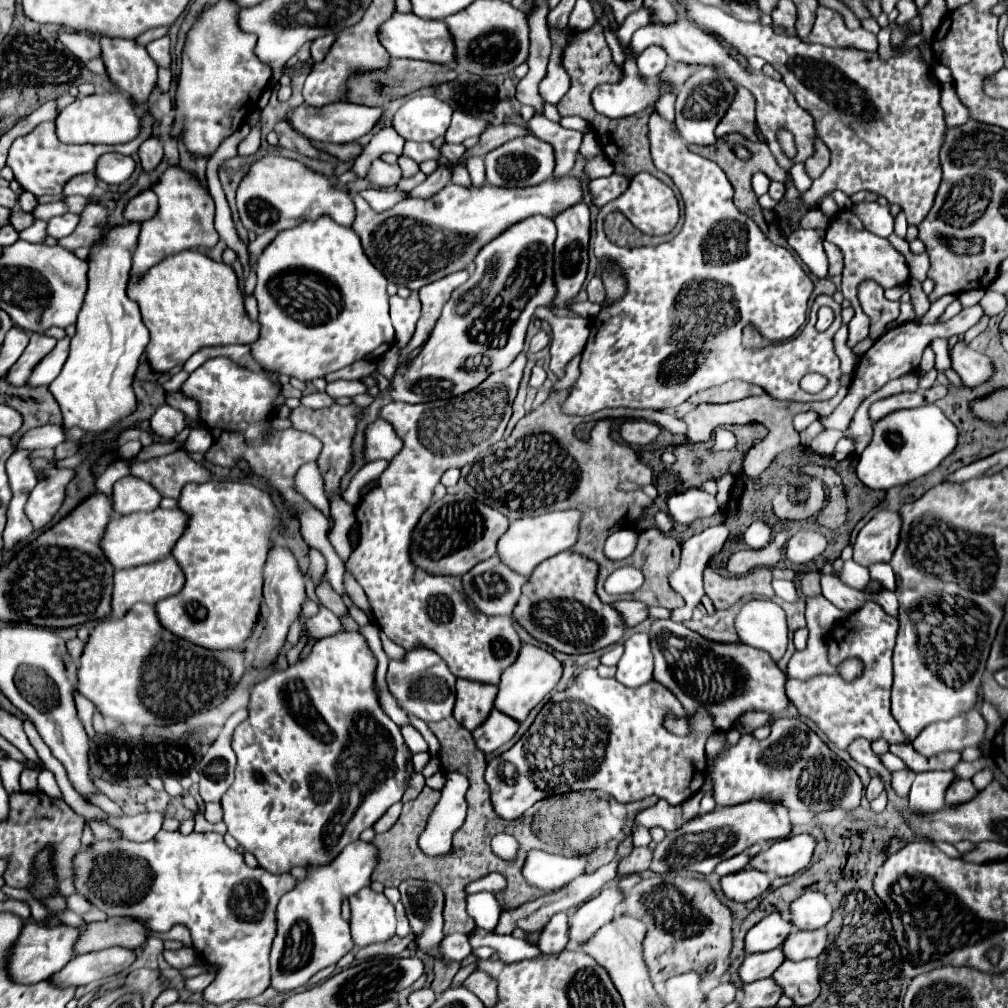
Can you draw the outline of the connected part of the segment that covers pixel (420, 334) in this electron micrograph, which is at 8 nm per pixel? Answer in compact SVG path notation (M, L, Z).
M467 270L463 272L455 272L451 276L445 276L429 286L425 286L423 290L419 290L419 300L421 300L421 318L417 322L415 334L411 336L409 344L405 348L401 348L399 358L405 360L407 354L411 354L415 348L419 348L421 344L425 344L425 340L429 338L429 332L433 330L443 304L449 300L449 294L453 292L455 286L461 286L467 280Z

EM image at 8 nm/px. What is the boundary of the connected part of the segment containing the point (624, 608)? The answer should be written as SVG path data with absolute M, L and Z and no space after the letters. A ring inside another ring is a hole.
M619 600L619 602L613 602L613 608L623 616L623 622L627 628L631 628L647 618L647 606L637 600Z

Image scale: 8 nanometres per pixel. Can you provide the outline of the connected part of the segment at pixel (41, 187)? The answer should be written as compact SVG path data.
M148 109L145 114L140 114L141 131L137 140L129 140L125 144L117 146L105 146L105 144L63 144L55 136L55 124L53 122L43 122L39 124L33 132L19 136L7 156L7 166L13 170L15 180L23 186L23 190L35 194L35 196L59 196L63 190L63 184L83 172L93 172L95 162L101 154L105 152L119 152L119 154L135 154L139 144L145 141L152 133L154 117Z

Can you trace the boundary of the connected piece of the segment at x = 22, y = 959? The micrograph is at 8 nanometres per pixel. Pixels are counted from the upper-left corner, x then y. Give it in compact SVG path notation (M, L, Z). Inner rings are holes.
M27 924L23 926L19 938L15 940L13 948L7 952L7 964L5 970L13 982L19 984L35 984L41 980L47 980L53 972L61 970L75 954L73 944L77 940L77 928L71 926L57 926L57 928L45 928L43 924Z

